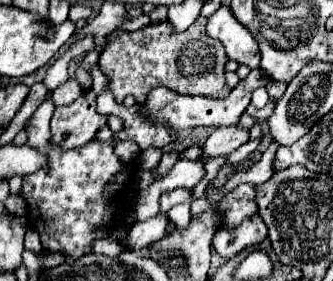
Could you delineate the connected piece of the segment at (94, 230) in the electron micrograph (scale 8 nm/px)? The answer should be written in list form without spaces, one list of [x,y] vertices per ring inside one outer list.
[[[46,99],[28,119],[30,145],[46,151],[46,155],[50,155],[50,163],[46,169],[26,175],[20,193],[28,203],[30,225],[40,233],[44,249],[62,251],[78,259],[92,251],[92,241],[96,237],[108,237],[108,229],[116,225],[114,215],[108,211],[110,199],[102,195],[102,189],[122,169],[122,161],[114,155],[112,143],[102,143],[98,139],[78,149],[58,151],[58,146],[50,143],[50,121],[55,108],[52,99]]]

